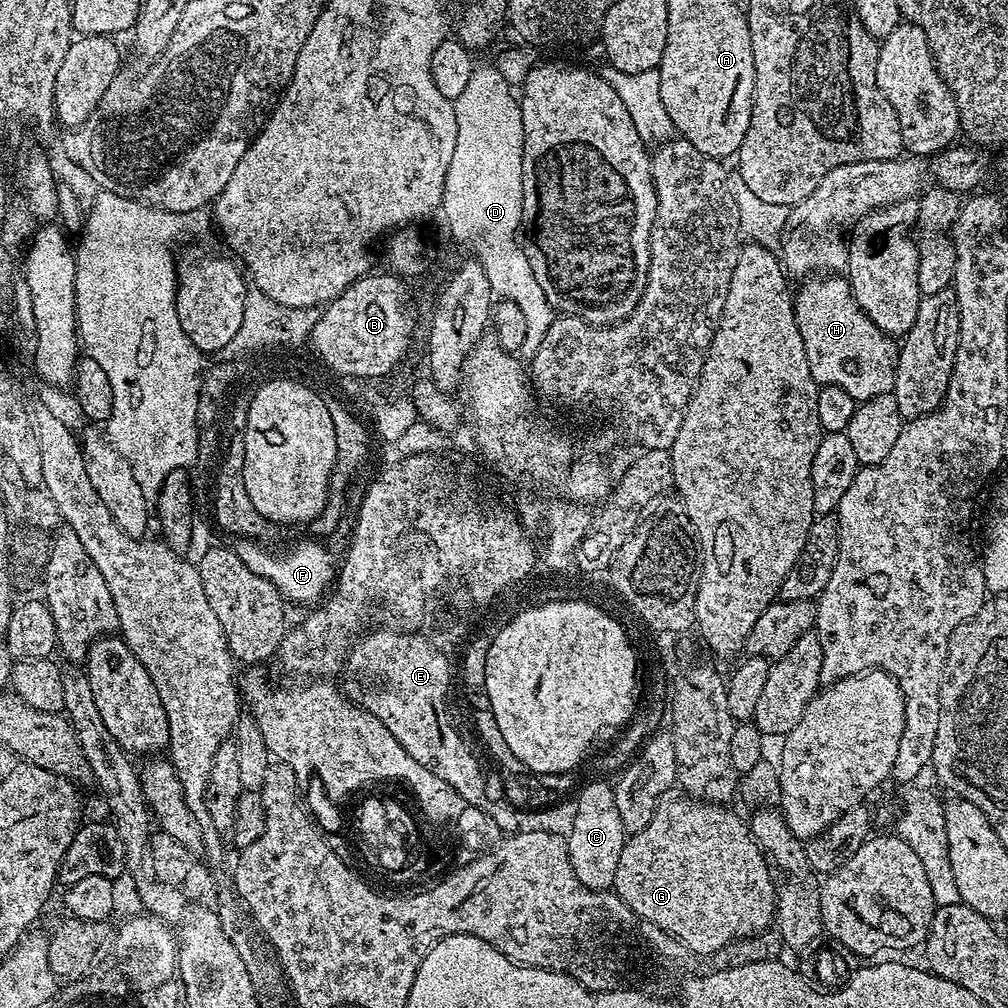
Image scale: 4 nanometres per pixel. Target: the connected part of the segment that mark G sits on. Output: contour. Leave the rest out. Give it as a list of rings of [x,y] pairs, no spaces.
[[[669,795],[661,800],[654,810],[654,818],[650,818],[650,822],[646,822],[646,830],[633,832],[625,839],[622,846],[622,858],[618,858],[618,874],[614,874],[612,888],[616,895],[622,898],[622,902],[626,902],[626,906],[630,906],[630,910],[634,910],[634,914],[638,914],[641,920],[644,922],[654,922],[654,926],[666,930],[674,938],[681,940],[697,957],[712,956],[715,952],[722,951],[731,940],[740,940],[743,936],[752,936],[755,932],[764,932],[767,928],[770,928],[776,911],[774,872],[770,867],[770,861],[764,849],[752,837],[745,817],[743,820],[738,813],[731,812],[731,807],[723,804],[710,804],[706,800],[697,800],[695,796],[679,795]]]

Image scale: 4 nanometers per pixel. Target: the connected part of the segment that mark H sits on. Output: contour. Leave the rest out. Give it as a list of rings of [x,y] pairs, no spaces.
[[[828,274],[823,278],[808,278],[794,292],[796,321],[802,334],[802,346],[806,346],[806,362],[810,362],[810,374],[816,379],[817,385],[838,386],[850,394],[857,402],[870,398],[878,398],[882,394],[892,392],[896,381],[896,363],[900,357],[897,341],[887,336],[858,306],[847,279],[840,274]]]

